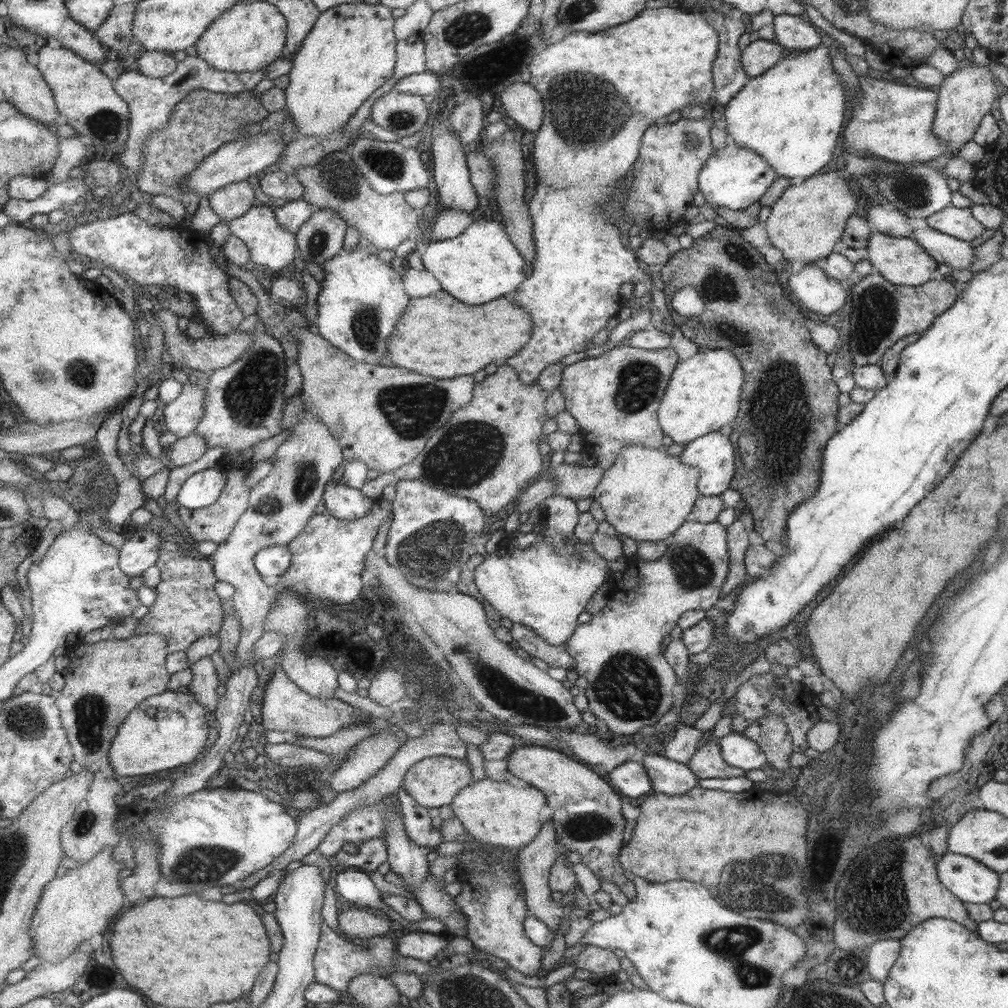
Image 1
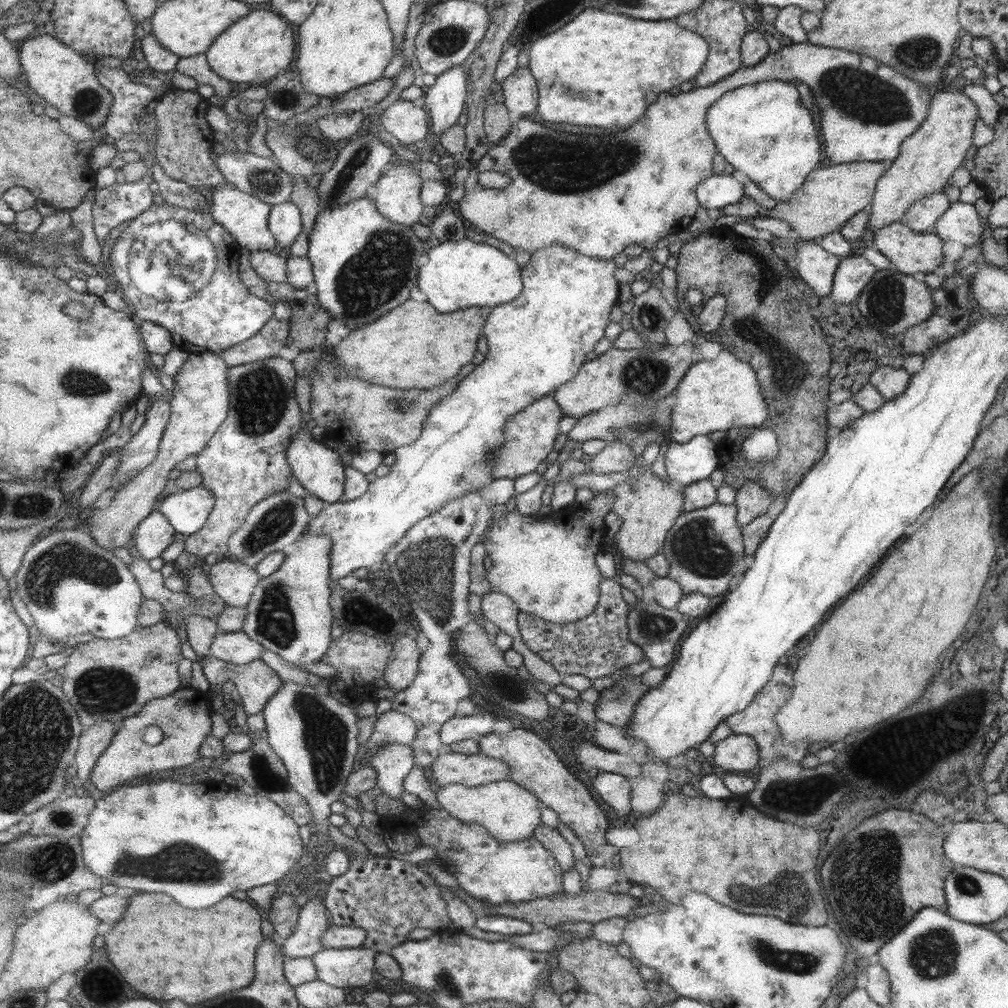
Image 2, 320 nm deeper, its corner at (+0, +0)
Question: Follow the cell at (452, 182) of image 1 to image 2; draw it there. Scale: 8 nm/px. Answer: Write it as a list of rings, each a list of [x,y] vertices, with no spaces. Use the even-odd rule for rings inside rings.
[[[461,65],[440,74],[433,86],[426,90],[426,107],[432,119],[431,135],[440,138],[440,134],[449,130],[459,122],[459,116],[467,113],[466,100],[468,99],[469,73]]]

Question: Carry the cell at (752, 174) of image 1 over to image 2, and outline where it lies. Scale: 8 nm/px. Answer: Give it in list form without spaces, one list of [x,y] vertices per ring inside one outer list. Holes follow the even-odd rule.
[[[711,175],[696,187],[697,200],[701,208],[720,210],[728,204],[735,204],[744,194],[743,184],[731,175]]]

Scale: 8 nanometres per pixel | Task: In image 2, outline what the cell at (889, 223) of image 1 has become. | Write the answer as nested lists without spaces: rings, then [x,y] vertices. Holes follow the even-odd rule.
[[[939,191],[914,202],[900,221],[918,233],[931,231],[937,219],[949,208],[945,192]]]

